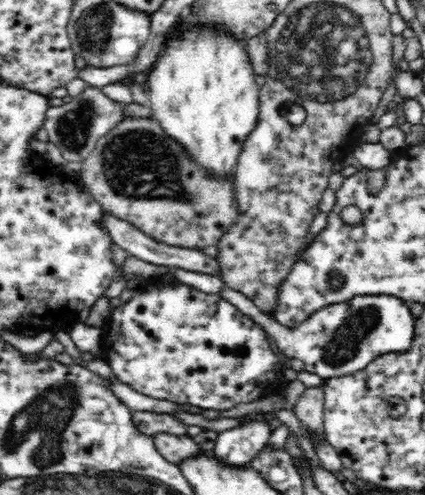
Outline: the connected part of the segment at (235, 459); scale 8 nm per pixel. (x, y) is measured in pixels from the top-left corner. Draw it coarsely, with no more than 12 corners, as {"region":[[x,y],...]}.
{"region":[[264,413],[218,434],[211,455],[234,467],[248,466],[268,445]]}

